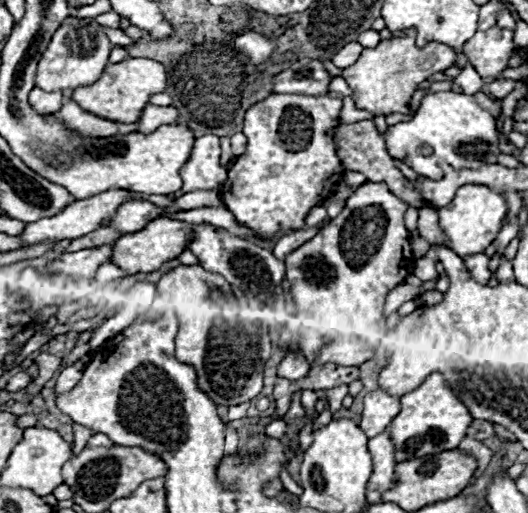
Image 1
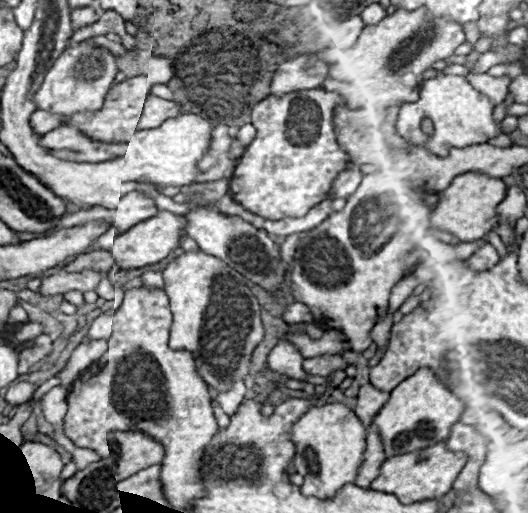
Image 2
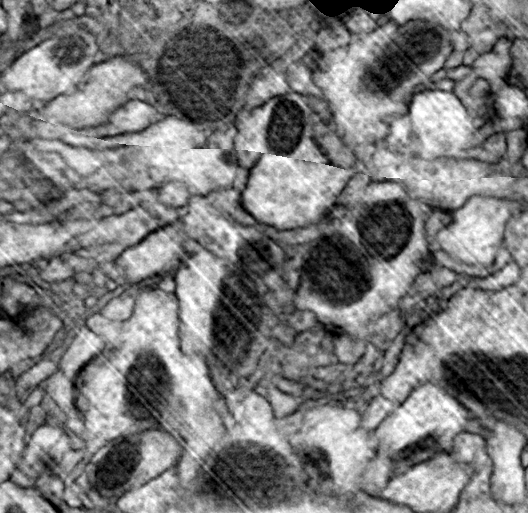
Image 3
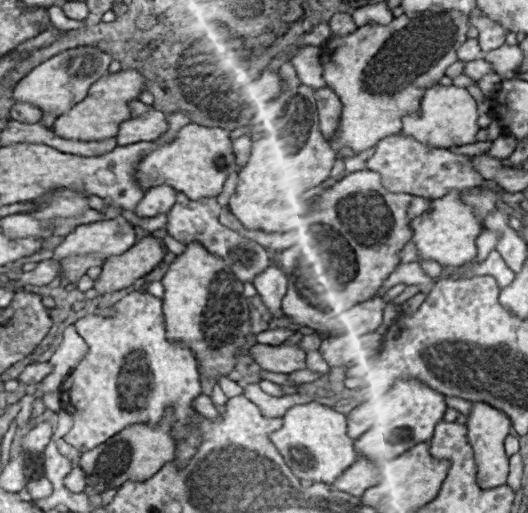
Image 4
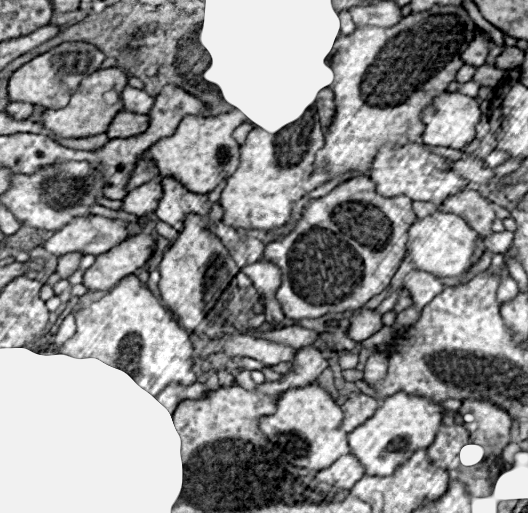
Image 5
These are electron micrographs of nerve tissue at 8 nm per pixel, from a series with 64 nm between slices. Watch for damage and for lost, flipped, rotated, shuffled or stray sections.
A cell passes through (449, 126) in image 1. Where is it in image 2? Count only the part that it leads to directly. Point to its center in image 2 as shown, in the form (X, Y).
(461, 117)

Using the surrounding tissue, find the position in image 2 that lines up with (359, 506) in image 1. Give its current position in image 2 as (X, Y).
(354, 498)

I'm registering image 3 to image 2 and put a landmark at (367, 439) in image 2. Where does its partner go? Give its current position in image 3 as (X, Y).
(379, 448)

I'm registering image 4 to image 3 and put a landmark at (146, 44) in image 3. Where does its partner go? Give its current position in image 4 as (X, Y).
(163, 53)

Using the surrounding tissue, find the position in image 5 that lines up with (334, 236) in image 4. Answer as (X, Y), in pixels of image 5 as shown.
(337, 243)

